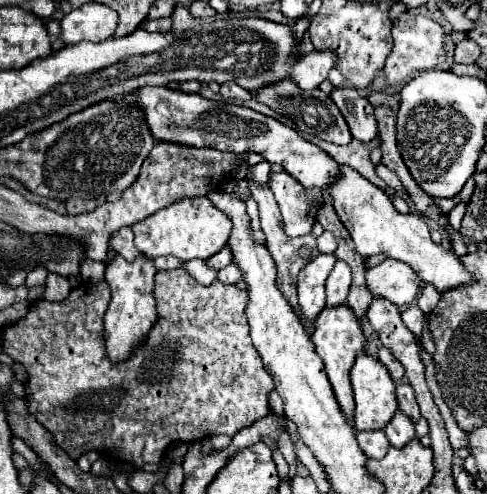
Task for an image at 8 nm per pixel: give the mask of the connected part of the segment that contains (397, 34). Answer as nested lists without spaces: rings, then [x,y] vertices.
[[[426,19],[426,27],[394,27],[392,29],[394,47],[384,65],[384,85],[386,87],[406,85],[414,77],[414,73],[440,69],[446,59],[446,55],[442,55],[442,35],[444,35],[442,25],[432,19]]]

